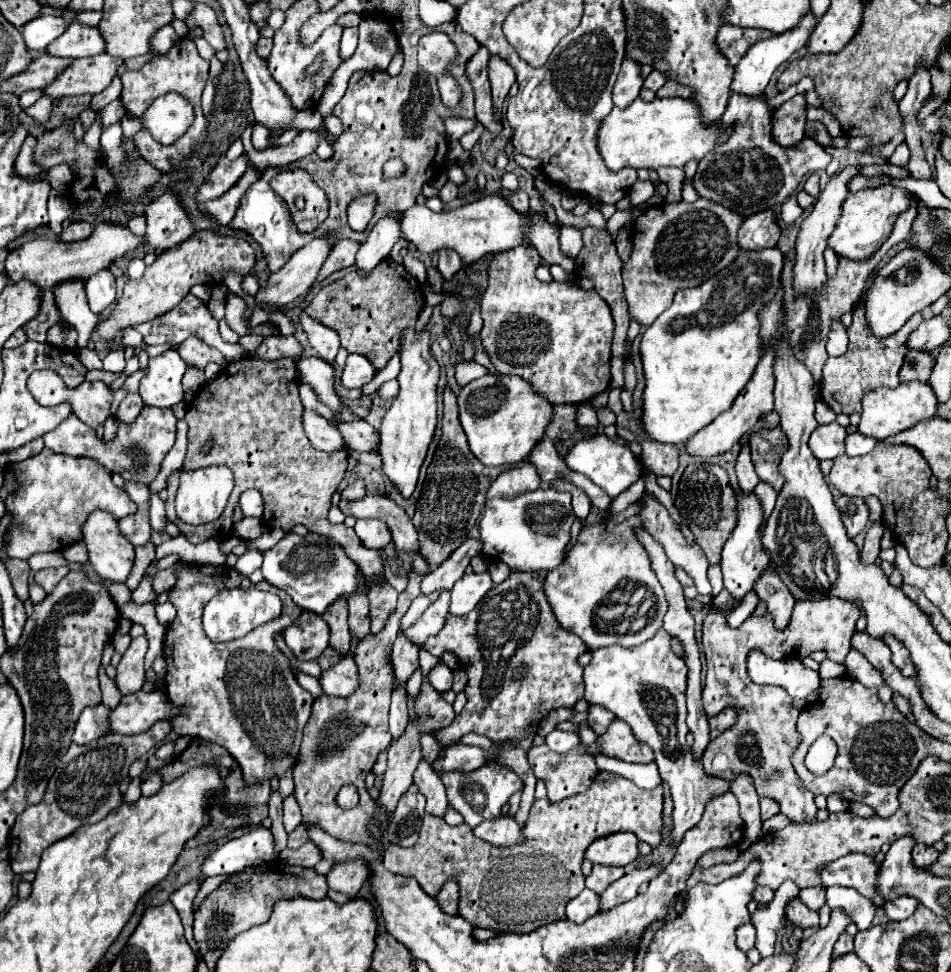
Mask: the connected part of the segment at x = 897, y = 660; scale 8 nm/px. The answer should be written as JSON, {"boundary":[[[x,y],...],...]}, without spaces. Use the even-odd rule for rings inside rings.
{"boundary":[[[887,636],[885,642],[887,642],[887,646],[889,646],[891,652],[893,652],[893,658],[891,658],[891,660],[893,660],[893,666],[899,668],[899,672],[901,672],[905,678],[913,676],[913,674],[915,674],[915,668],[913,668],[911,660],[909,660],[909,652],[901,646],[901,642],[897,642],[897,640],[891,638],[891,636]]]}

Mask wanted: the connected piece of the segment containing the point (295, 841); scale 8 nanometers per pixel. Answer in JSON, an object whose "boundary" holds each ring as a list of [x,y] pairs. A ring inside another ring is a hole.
{"boundary":[[[299,824],[291,834],[289,834],[289,848],[301,848],[305,842],[309,842],[309,834],[307,834],[307,826]]]}

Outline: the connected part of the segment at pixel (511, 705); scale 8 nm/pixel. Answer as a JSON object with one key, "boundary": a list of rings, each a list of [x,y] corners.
{"boundary":[[[513,570],[505,582],[491,588],[475,610],[465,616],[449,616],[443,630],[423,644],[437,658],[446,651],[455,652],[469,676],[463,712],[435,734],[441,748],[475,732],[495,744],[515,742],[527,752],[533,746],[539,722],[551,710],[573,706],[583,698],[583,668],[577,664],[577,656],[587,646],[557,624],[543,592],[545,574]]]}

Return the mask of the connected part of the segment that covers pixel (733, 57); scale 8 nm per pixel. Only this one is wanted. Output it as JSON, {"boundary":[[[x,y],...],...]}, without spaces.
{"boundary":[[[723,24],[717,34],[717,46],[727,56],[729,64],[737,66],[737,60],[741,60],[741,56],[745,56],[745,52],[749,50],[749,44],[755,44],[757,40],[765,40],[769,36],[773,36],[773,32],[745,30],[731,24]]]}

